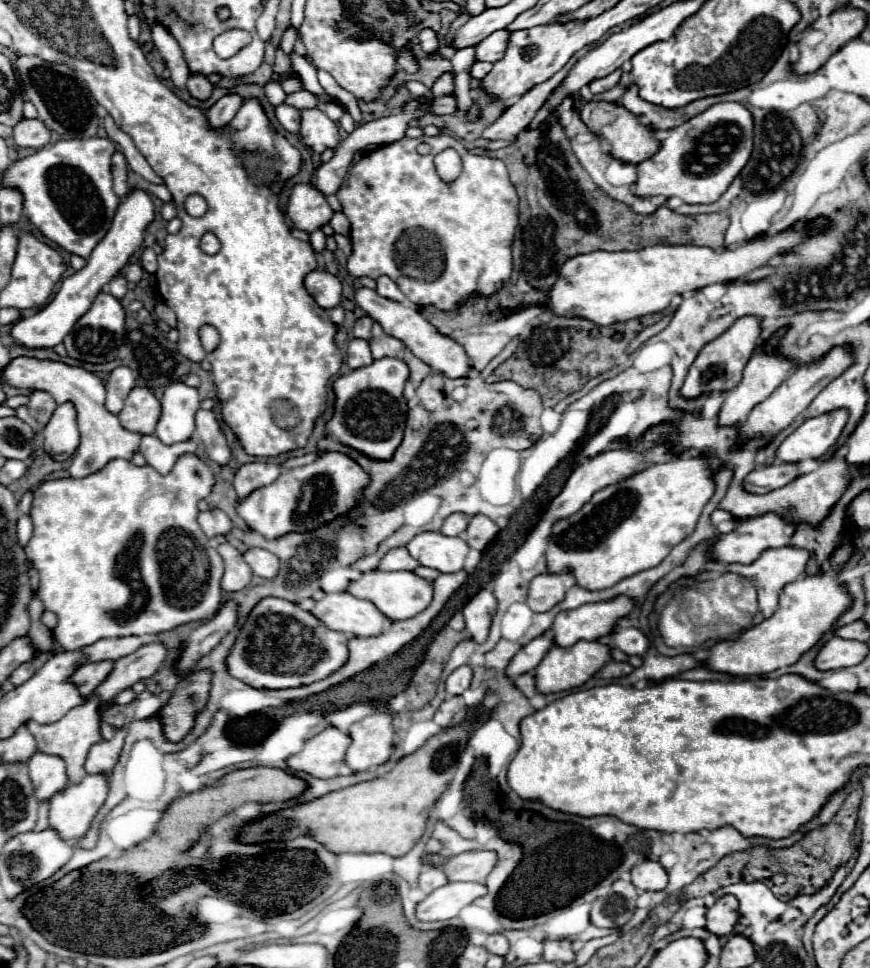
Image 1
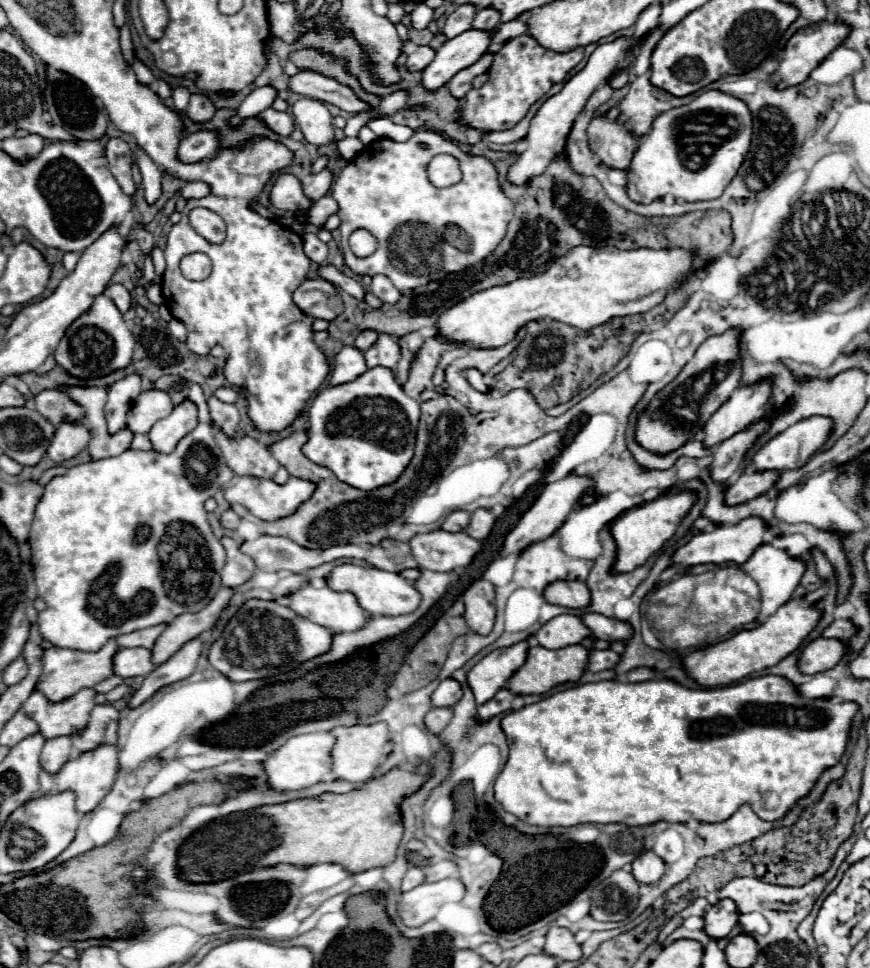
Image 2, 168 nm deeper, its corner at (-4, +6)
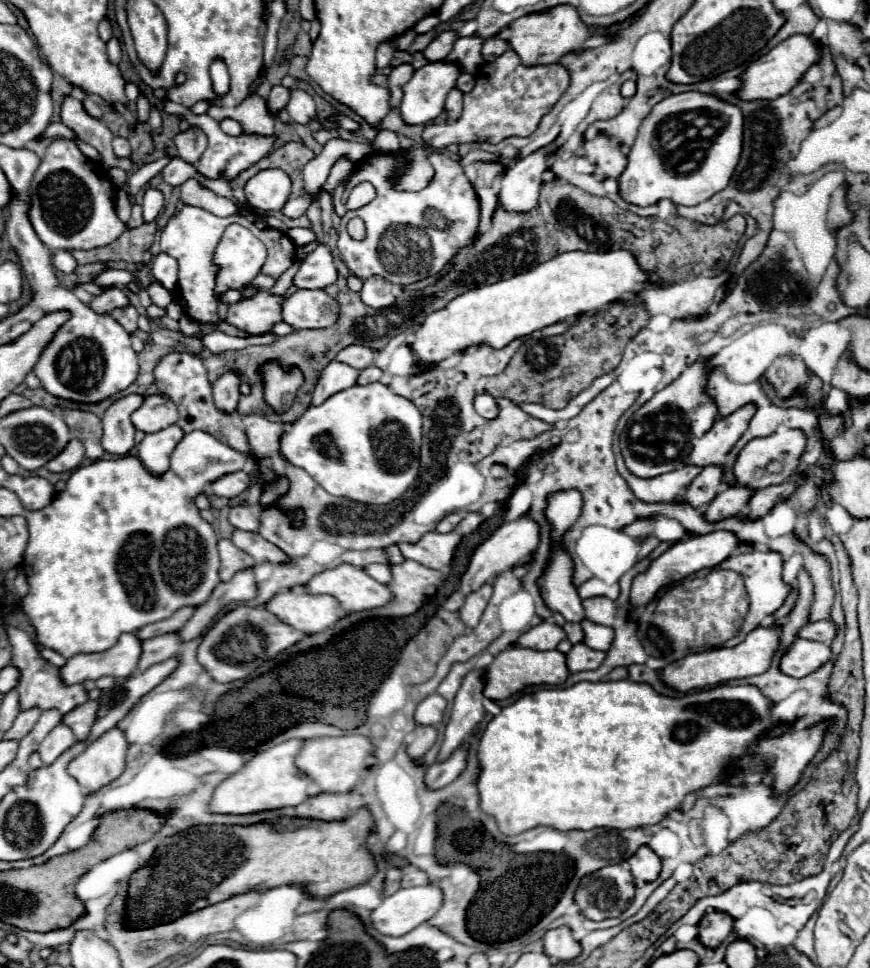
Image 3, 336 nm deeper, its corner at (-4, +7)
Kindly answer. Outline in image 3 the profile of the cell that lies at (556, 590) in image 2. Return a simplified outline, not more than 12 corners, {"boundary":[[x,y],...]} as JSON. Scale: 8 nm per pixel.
{"boundary":[[608,597],[584,601],[586,617],[612,627],[614,601]]}

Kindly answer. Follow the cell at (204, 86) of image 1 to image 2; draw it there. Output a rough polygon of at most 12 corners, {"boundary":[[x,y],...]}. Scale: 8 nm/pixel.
{"boundary":[[192,94],[188,116],[206,122],[216,106],[206,94]]}

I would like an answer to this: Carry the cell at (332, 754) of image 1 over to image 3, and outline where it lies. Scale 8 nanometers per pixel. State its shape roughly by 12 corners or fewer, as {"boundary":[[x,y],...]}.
{"boundary":[[302,741],[270,747],[224,779],[210,813],[246,815],[300,805]]}

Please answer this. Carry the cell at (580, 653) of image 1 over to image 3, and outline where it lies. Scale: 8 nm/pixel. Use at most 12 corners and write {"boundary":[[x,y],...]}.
{"boundary":[[508,647],[484,671],[484,697],[562,685],[564,655]]}

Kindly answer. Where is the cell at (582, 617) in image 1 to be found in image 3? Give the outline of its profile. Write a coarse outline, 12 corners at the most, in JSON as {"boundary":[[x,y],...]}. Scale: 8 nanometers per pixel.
{"boundary":[[542,621],[516,641],[518,647],[550,651],[564,639],[562,627]]}

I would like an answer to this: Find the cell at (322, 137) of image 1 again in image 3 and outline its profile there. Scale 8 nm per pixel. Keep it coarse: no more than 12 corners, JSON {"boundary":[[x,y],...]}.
{"boundary":[[290,89],[286,111],[294,123],[316,117],[314,99],[302,89]]}

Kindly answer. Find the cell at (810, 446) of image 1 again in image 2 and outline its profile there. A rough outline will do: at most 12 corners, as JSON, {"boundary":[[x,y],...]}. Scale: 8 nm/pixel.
{"boundary":[[812,416],[754,456],[756,470],[804,466],[830,438],[834,420]]}

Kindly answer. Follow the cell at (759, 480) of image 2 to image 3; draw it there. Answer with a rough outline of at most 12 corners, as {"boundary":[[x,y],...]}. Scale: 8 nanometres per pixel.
{"boundary":[[726,487],[708,503],[704,519],[718,523],[748,505],[748,487]]}

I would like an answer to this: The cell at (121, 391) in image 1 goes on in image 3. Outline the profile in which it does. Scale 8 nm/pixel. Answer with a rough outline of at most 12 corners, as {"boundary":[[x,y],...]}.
{"boundary":[[126,395],[112,403],[102,417],[102,447],[110,455],[134,449],[130,415],[144,401]]}

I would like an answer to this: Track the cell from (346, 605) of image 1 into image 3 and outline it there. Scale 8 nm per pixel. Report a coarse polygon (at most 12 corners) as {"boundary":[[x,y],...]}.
{"boundary":[[304,587],[278,593],[266,609],[282,623],[320,633],[346,613]]}

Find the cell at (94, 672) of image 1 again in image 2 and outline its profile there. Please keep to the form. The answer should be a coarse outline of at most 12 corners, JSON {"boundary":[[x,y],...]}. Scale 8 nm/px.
{"boundary":[[120,648],[114,674],[146,676],[156,666],[146,648]]}

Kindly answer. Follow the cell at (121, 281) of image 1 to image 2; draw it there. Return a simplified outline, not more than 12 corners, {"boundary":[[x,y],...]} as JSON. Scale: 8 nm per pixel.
{"boundary":[[122,284],[104,290],[108,298],[126,312],[130,308],[130,292]]}

